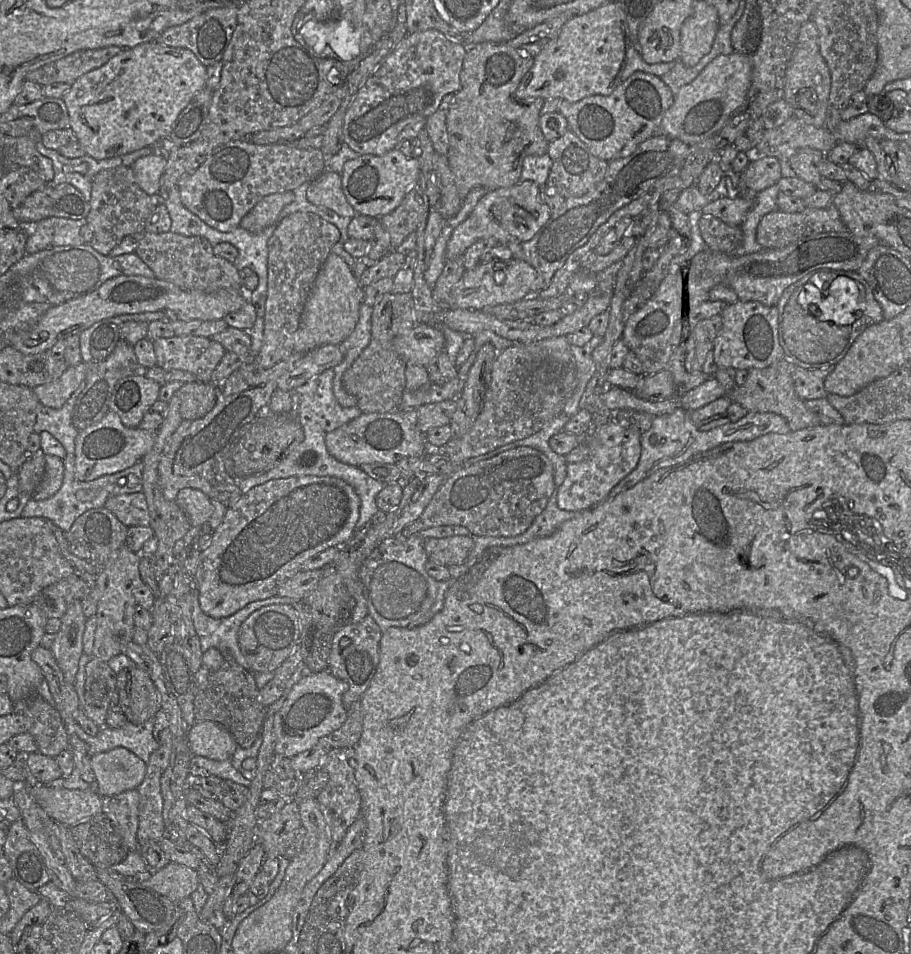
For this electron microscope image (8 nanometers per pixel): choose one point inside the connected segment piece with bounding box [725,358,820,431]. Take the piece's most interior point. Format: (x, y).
(771, 389)

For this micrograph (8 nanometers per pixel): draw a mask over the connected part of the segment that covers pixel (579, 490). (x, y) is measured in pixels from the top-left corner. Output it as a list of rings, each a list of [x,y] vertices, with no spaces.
[[[609,421],[599,427],[591,425],[584,433],[576,436],[578,445],[565,455],[566,476],[561,485],[557,487],[557,506],[566,511],[581,511],[604,503],[606,494],[636,467],[641,452],[641,433],[634,426],[625,428]]]

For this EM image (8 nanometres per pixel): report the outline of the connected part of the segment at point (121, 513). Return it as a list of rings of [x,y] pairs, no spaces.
[[[143,492],[110,497],[104,508],[111,511],[126,527],[150,526],[150,515]]]

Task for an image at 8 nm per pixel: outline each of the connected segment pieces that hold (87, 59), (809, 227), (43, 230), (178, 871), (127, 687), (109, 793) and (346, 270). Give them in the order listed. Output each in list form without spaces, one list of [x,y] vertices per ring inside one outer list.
[[[118,46],[78,50],[55,62],[28,72],[25,80],[33,81],[41,86],[53,83],[72,85],[80,76],[104,65],[122,50]]]
[[[832,203],[826,208],[805,208],[797,213],[779,209],[770,212],[760,220],[756,240],[763,249],[779,249],[812,234],[847,230],[838,209]]]
[[[59,217],[45,218],[33,225],[24,225],[28,230],[26,254],[39,252],[55,246],[86,244],[81,228],[87,219],[72,220]]]
[[[171,861],[141,883],[174,903],[190,897],[199,884],[199,875],[195,869]]]
[[[136,665],[117,673],[117,694],[127,720],[135,725],[154,718],[161,709],[160,695],[149,674]]]
[[[123,747],[97,753],[90,759],[97,782],[97,793],[111,798],[127,790],[136,789],[143,781],[147,764]]]
[[[331,252],[321,266],[305,303],[294,337],[294,352],[306,354],[324,345],[340,345],[353,332],[364,300],[364,287],[351,268]]]

